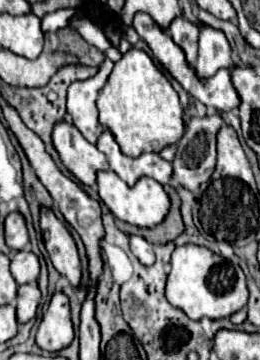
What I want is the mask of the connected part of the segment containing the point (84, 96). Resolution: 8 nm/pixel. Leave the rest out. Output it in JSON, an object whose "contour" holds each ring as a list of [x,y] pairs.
{"contour":[[[105,59],[99,67],[99,73],[91,81],[75,81],[67,93],[67,113],[73,125],[81,131],[81,135],[89,143],[97,143],[103,127],[97,121],[97,93],[105,85],[109,73],[113,69],[113,61]]]}

